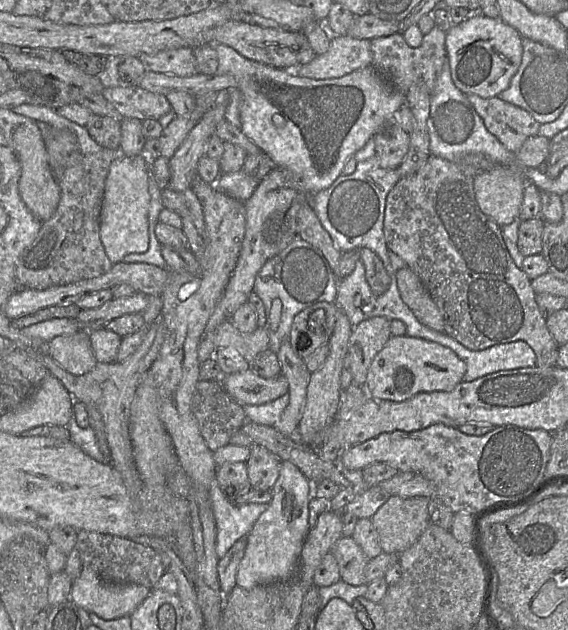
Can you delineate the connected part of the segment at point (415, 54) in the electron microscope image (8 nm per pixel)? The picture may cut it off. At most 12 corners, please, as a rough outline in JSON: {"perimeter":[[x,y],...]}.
{"perimeter":[[435,25],[417,48],[400,32],[370,40],[371,66],[405,96],[420,81],[432,96],[446,61]]}

